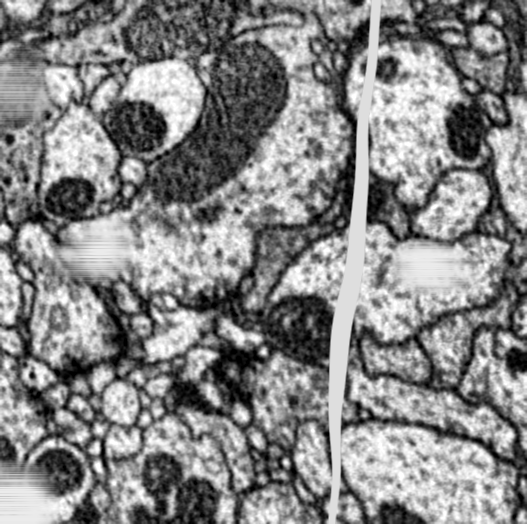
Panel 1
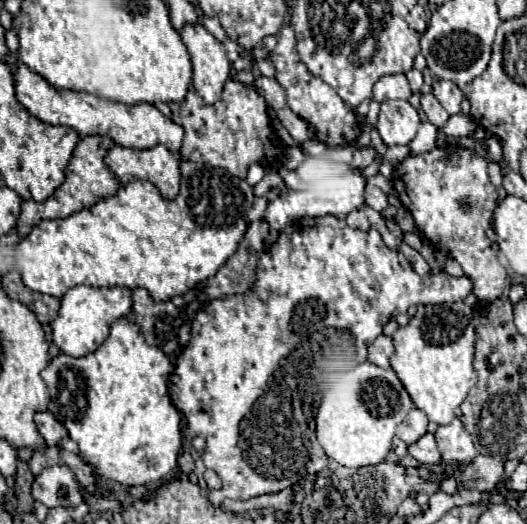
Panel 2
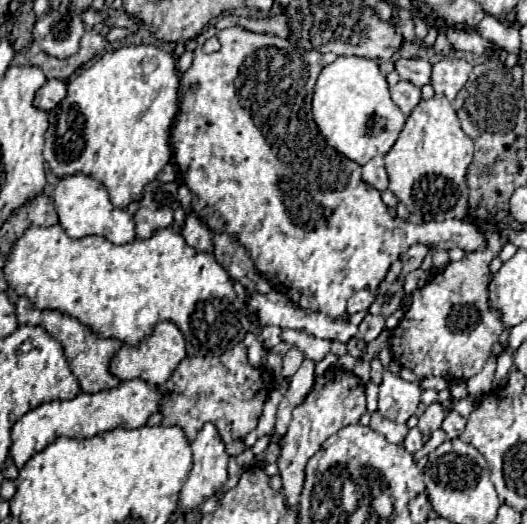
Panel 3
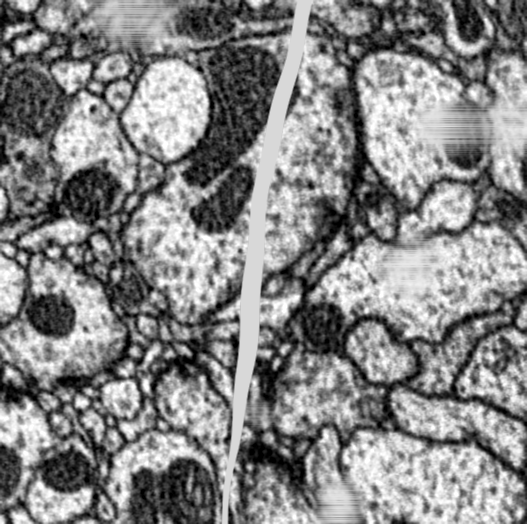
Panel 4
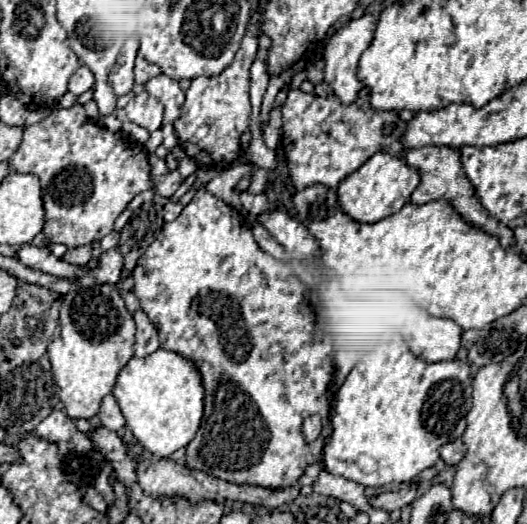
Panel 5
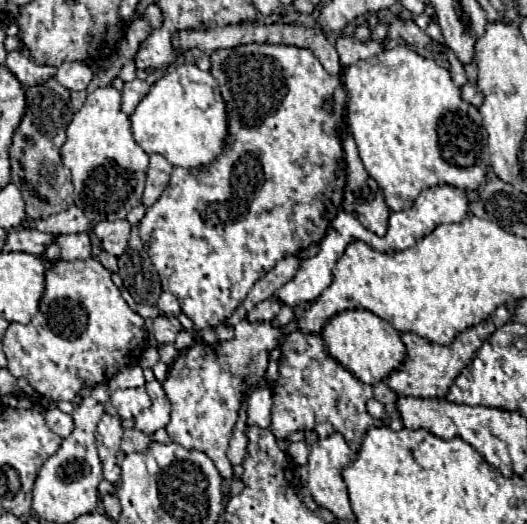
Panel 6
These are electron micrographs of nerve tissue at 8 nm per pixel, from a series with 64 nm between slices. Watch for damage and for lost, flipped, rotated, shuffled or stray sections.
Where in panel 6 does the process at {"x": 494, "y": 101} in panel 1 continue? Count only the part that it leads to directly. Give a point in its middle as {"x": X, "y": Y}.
{"x": 471, "y": 93}

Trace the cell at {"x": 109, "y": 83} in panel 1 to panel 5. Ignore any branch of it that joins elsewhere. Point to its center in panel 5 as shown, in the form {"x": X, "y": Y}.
{"x": 111, "y": 418}

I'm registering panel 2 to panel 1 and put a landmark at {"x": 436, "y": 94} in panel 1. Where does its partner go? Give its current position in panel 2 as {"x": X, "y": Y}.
{"x": 100, "y": 432}

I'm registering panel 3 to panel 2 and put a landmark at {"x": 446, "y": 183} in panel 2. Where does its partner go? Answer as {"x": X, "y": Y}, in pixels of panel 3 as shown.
{"x": 446, "y": 339}

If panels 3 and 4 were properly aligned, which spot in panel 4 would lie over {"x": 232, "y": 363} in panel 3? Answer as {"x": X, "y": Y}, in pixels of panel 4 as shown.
{"x": 301, "y": 364}

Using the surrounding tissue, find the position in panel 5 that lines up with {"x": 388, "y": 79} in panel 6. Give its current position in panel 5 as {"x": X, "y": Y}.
{"x": 367, "y": 457}

